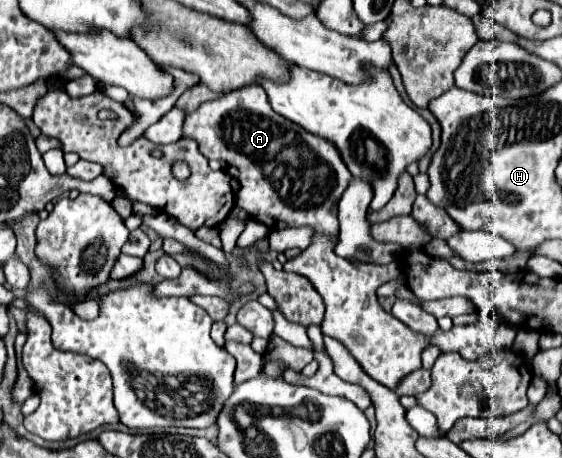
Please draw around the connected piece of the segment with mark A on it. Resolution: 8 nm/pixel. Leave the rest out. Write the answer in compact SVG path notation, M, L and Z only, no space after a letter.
M260 85L242 87L202 103L202 107L186 117L182 137L194 139L204 157L220 161L222 169L240 183L235 205L250 217L261 222L266 220L262 223L269 229L306 225L316 229L312 243L298 257L286 261L284 269L310 279L326 305L326 315L320 325L322 333L338 339L372 379L394 389L402 377L422 366L420 354L430 344L440 347L442 353L457 352L467 361L494 351L492 339L496 329L510 325L503 317L490 317L475 308L471 314L459 316L461 320L470 320L469 323L454 324L450 331L438 329L434 336L424 337L410 331L380 307L376 289L398 277L400 261L392 261L388 267L372 267L356 265L334 253L338 243L336 203L348 187L348 169L332 143L310 135L272 111L268 95Z

